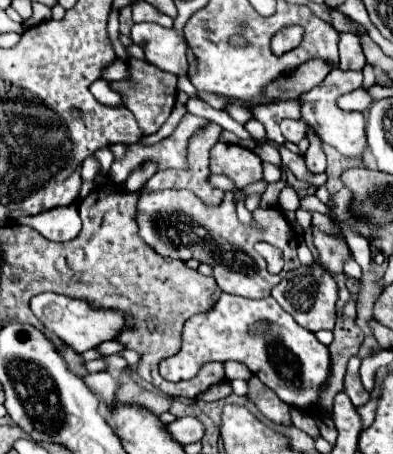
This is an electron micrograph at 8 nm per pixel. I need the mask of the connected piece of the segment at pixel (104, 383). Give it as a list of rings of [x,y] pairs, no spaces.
[[[107,371],[103,373],[91,373],[85,377],[85,383],[91,387],[91,391],[95,391],[107,405],[115,403],[115,391],[119,387],[119,381],[113,379]]]

